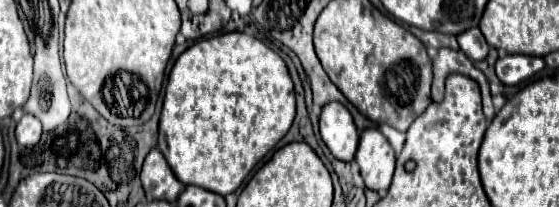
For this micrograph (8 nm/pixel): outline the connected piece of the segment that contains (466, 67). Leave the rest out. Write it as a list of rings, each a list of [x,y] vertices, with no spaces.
[[[439,49],[437,57],[433,59],[433,85],[431,85],[431,99],[435,103],[443,101],[443,93],[445,93],[445,79],[451,73],[463,73],[471,79],[475,79],[481,87],[481,95],[483,95],[483,113],[487,117],[487,121],[493,119],[496,114],[491,103],[491,95],[489,95],[489,83],[485,79],[485,75],[471,63],[471,59],[461,53],[461,51],[453,51],[453,49]]]

